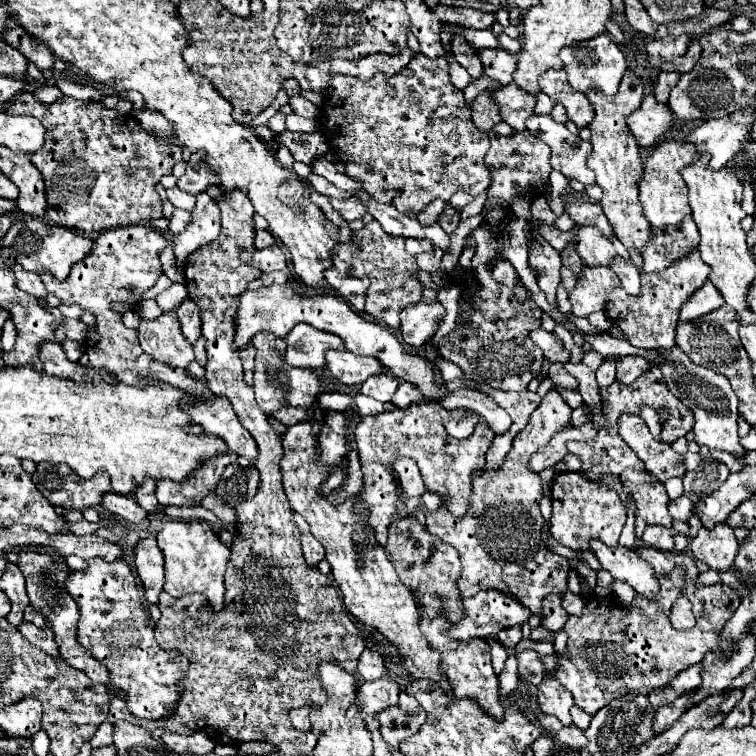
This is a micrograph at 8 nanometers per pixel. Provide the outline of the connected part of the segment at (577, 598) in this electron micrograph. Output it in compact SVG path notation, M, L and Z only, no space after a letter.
M569 589L563 593L563 601L561 601L561 605L563 605L563 609L569 613L569 615L581 615L581 611L583 611L583 605L585 605L585 601L583 601L583 597L579 595L579 593L571 593Z

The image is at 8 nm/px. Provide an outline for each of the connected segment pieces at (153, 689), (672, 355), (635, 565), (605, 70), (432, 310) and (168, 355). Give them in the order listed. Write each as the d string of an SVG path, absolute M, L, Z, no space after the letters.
M89 561L87 569L69 575L67 591L79 603L81 611L77 625L79 643L109 669L113 687L127 693L131 715L141 721L161 721L175 715L189 661L157 645L153 637L155 623L145 601L141 601L131 567L125 561Z
M677 345L671 349L655 349L657 359L649 361L653 367L659 367L663 371L663 379L667 383L667 389L677 395L687 407L691 407L695 415L695 441L699 445L707 445L709 449L723 449L731 451L737 455L743 455L745 449L739 445L739 435L737 435L737 395L731 389L731 383L727 377L695 365Z
M591 539L589 549L605 571L609 571L615 579L629 583L639 595L653 599L659 593L659 583L653 575L651 565L647 565L647 561L643 561L633 549L621 545L607 547L599 539Z
M599 35L595 39L589 39L587 43L575 43L575 47L563 47L563 51L559 51L559 57L565 65L567 81L575 91L599 89L605 95L615 95L619 81L627 69L625 55L609 35Z
M423 301L405 307L401 311L401 335L407 345L421 347L433 333L439 329L439 321L445 315L445 307L441 303L427 305Z
M163 313L151 321L141 319L137 333L141 349L161 363L185 369L191 361L195 361L193 347L187 339L183 339L179 319L175 319L173 313Z

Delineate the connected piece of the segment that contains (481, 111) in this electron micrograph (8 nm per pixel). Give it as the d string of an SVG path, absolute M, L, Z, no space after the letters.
M491 91L479 93L475 97L475 105L473 105L473 123L481 131L491 131L491 127L495 127L499 121L501 121L499 107L495 107L495 103L491 103Z

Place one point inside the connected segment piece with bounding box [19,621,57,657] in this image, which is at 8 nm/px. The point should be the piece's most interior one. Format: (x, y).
(43, 638)

